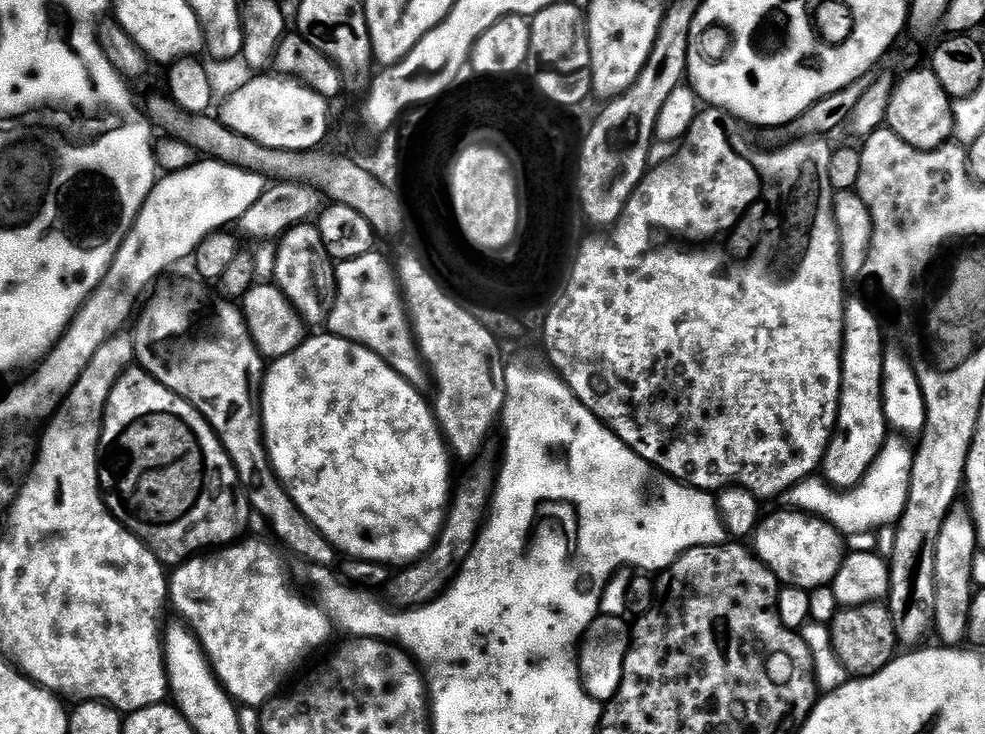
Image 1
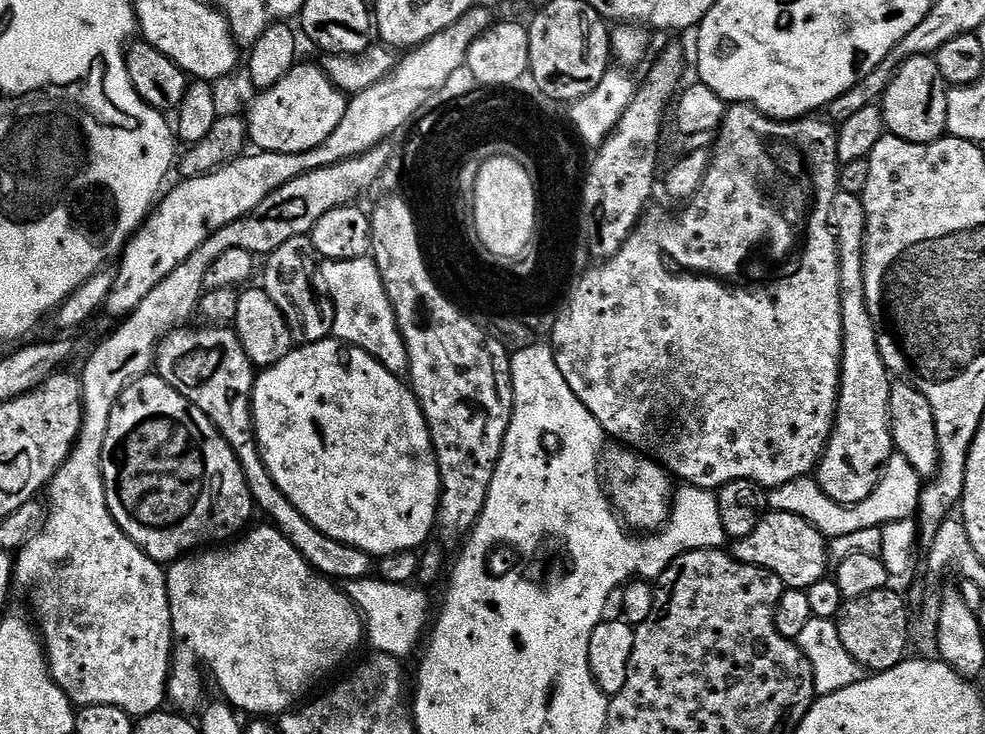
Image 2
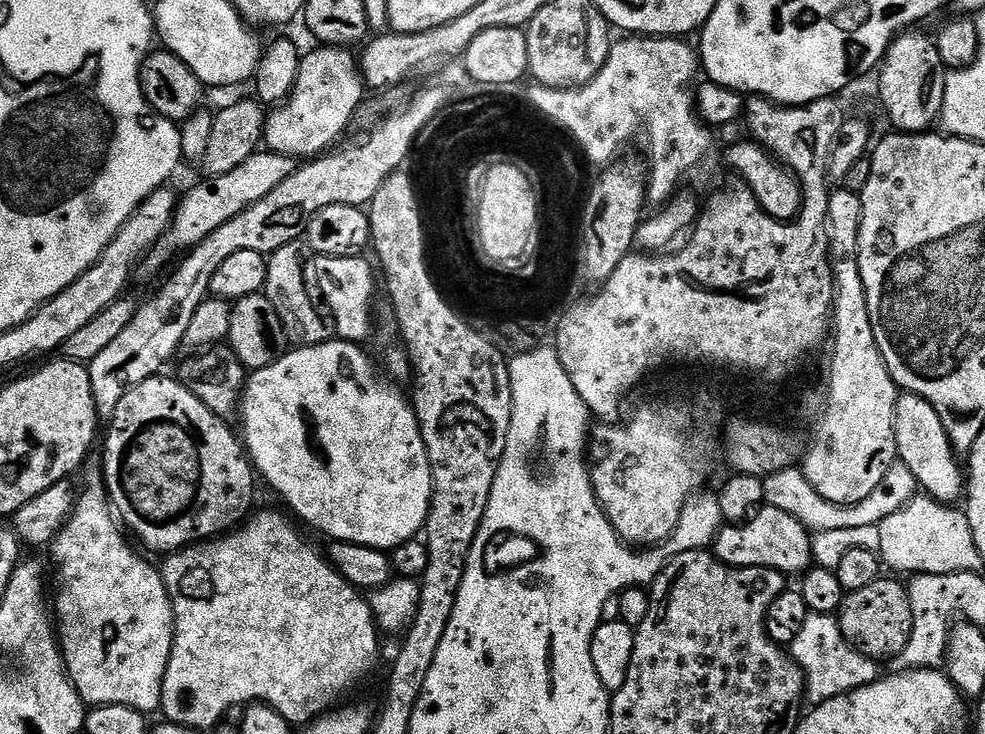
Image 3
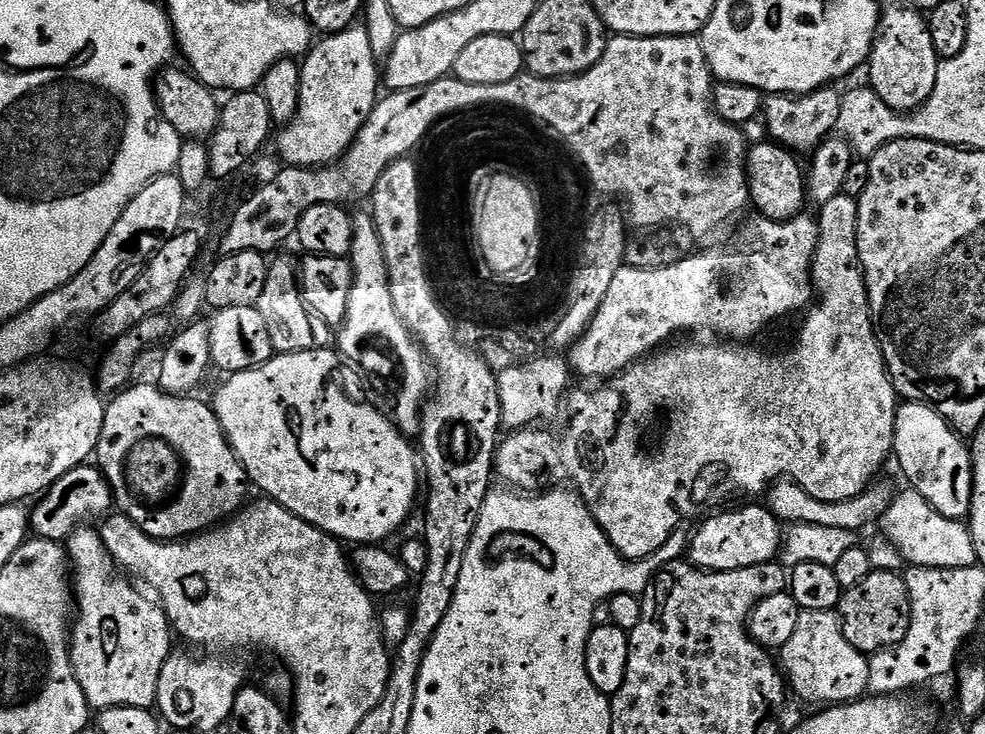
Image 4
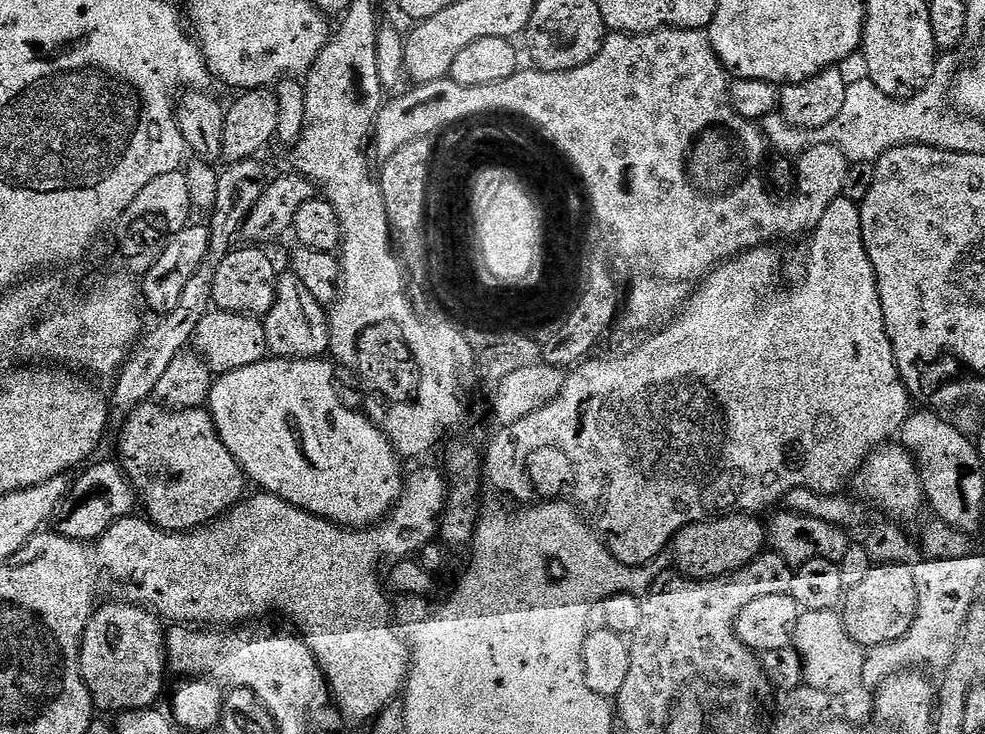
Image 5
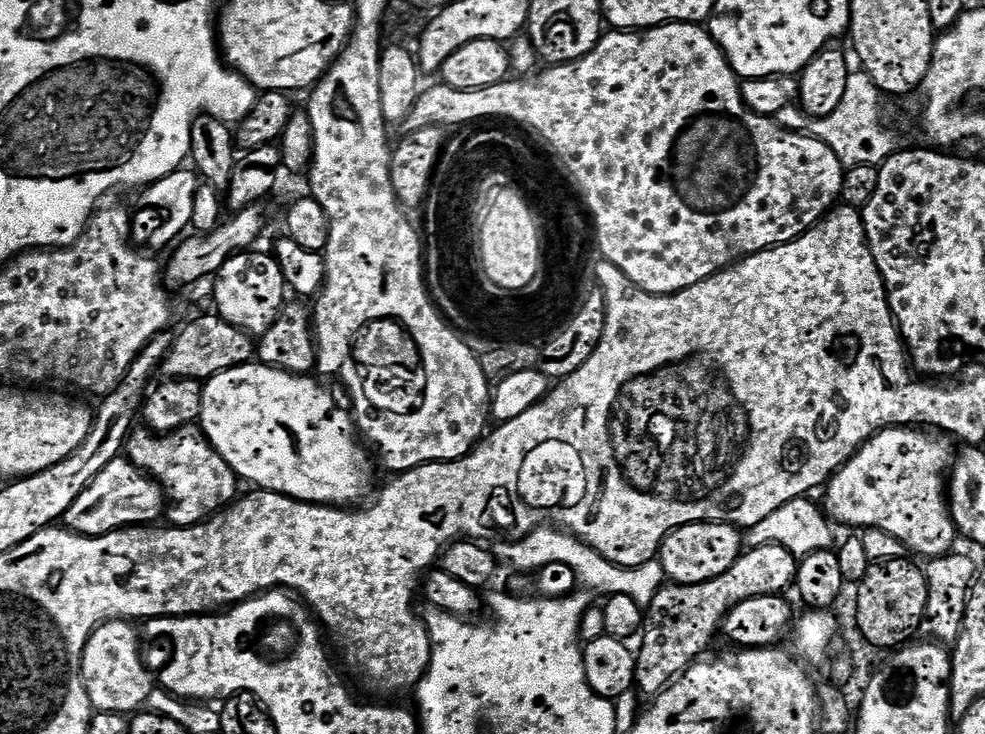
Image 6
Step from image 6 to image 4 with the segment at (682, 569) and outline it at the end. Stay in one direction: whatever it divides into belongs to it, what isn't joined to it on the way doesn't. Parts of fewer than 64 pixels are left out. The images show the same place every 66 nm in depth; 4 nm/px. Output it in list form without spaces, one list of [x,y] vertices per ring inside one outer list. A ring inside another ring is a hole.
[[[763,503],[733,512],[717,511],[696,533],[691,533],[686,556],[706,572],[746,570],[750,566],[773,563],[781,555],[782,524]]]

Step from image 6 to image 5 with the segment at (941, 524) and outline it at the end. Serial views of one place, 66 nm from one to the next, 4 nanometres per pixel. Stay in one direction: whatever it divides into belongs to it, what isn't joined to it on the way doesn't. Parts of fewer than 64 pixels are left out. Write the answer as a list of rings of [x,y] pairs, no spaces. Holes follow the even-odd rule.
[[[885,442],[864,460],[854,477],[856,492],[868,504],[873,504],[885,517],[896,522],[912,520],[924,508],[926,497],[924,484],[920,481],[920,470],[915,456],[899,442]]]

